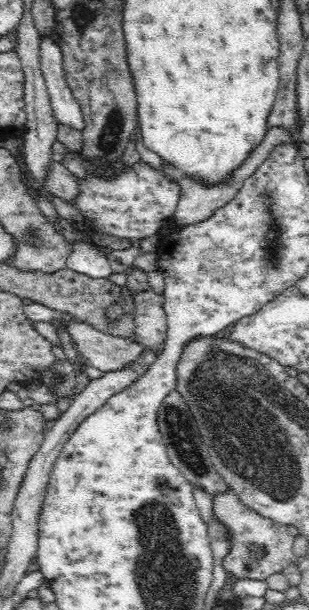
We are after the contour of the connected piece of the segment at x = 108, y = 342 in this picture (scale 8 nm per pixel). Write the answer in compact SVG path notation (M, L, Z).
M76 319L66 328L88 366L103 372L133 368L144 358L144 349L132 338L110 334Z

